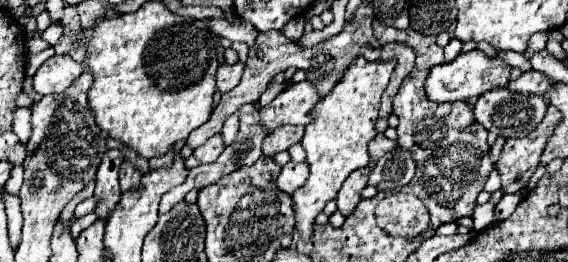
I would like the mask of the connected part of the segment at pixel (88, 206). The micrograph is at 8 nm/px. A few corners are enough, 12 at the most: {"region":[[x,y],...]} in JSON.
{"region":[[94,197],[78,203],[72,219],[80,219],[86,213],[92,213],[98,201]]}

